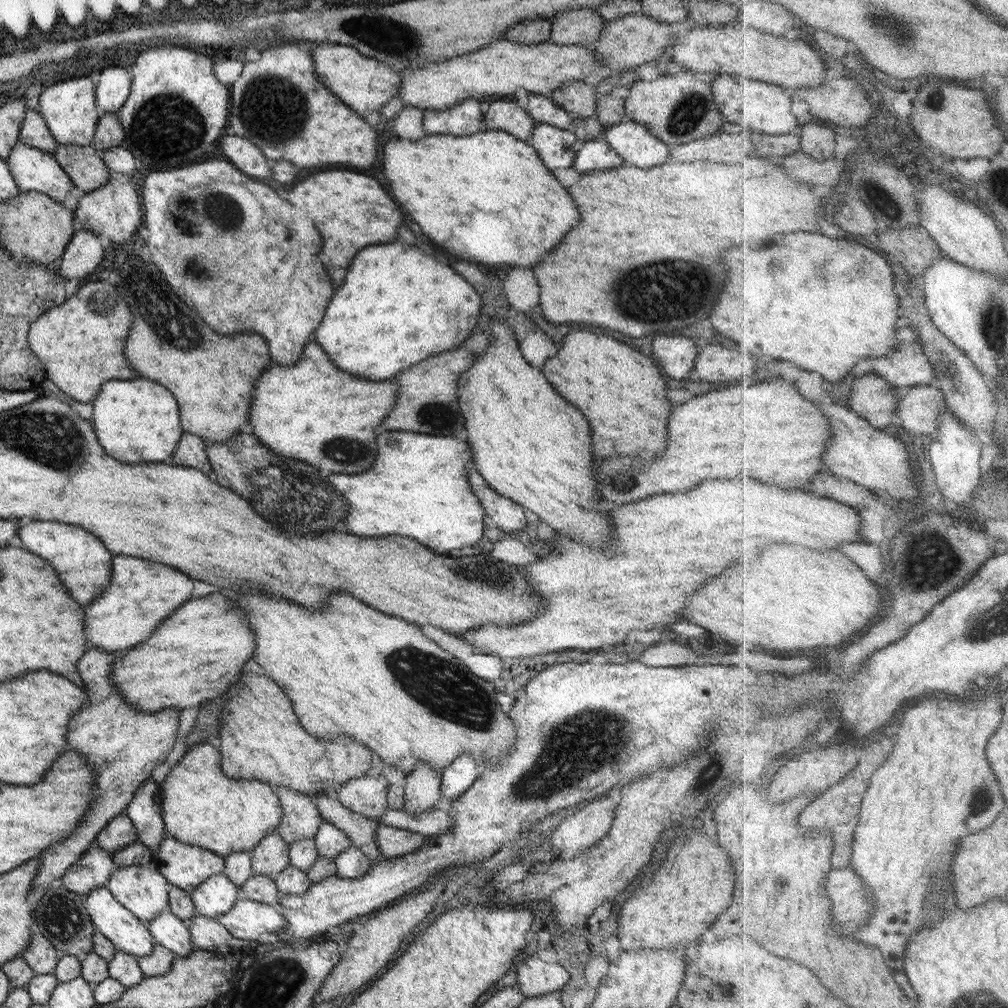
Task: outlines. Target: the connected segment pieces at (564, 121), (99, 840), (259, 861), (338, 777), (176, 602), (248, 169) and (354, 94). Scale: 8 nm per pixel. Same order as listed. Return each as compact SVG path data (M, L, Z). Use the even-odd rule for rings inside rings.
M529 93L526 110L536 123L548 123L567 129L572 124L573 116L557 105L549 96Z
M116 816L96 836L96 844L102 849L114 854L133 842L137 841L137 834L133 822L128 816Z
M277 829L266 834L250 852L254 875L272 877L282 872L289 865L289 845Z
M242 671L240 678L233 684L236 686L234 694L228 688L226 703L220 711L220 736L215 742L219 748L222 773L232 780L258 780L271 787L286 786L299 793L315 796L328 792L336 784L343 785L352 778L367 776L374 758L371 751L346 735L335 740L317 740L307 730L304 730L290 698L286 692L267 675L258 675Z
M124 554L114 556L110 585L100 593L100 598L84 608L84 630L89 646L114 652L146 641L160 622L190 600L192 590L194 582L170 566Z
M224 136L220 140L220 150L224 152L226 160L230 160L240 172L252 178L270 178L270 160L262 154L258 146L248 142L246 138L238 136Z
M320 44L312 48L311 56L314 60L316 76L320 78L320 82L358 114L364 114L368 110L378 110L380 106L385 106L386 102L400 94L402 84L400 72L392 70L391 66L382 64L375 58L360 54L352 46Z

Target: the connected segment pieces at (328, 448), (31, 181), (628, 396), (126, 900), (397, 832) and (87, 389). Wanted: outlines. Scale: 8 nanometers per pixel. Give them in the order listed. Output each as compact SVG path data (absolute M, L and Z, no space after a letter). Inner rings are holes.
M309 341L304 345L304 351L296 359L294 366L278 366L272 364L266 368L254 390L252 390L252 404L248 422L252 426L252 434L270 450L280 456L302 460L318 470L330 472L346 472L346 474L360 474L370 468L376 456L376 436L374 428L380 426L384 416L392 411L396 400L396 384L394 382L370 382L362 378L354 378L344 374L344 370L336 368L324 350L316 346L316 341Z
M18 141L5 161L22 193L38 191L64 204L66 194L75 187L53 153Z
M570 332L554 358L542 366L548 382L562 398L572 402L590 422L592 454L610 456L642 456L654 458L668 442L668 414L672 410L666 400L666 384L660 368L642 352L592 332Z
M152 864L116 867L105 887L141 921L170 911L169 890L173 886Z
M380 823L376 827L376 844L384 859L406 855L416 851L424 845L427 838L409 830L392 828Z
M106 281L88 282L61 305L48 309L35 322L32 322L27 333L27 342L29 349L44 364L48 379L52 380L62 392L66 392L66 395L72 396L78 402L92 402L106 380L138 378L138 372L132 370L132 366L126 362L122 354L124 338L128 334L130 324L132 324L132 314L126 302L118 296L116 288Z

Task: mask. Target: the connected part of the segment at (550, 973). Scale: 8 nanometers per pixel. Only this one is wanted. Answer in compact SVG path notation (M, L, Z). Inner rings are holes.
M529 949L517 961L517 985L525 997L554 993L568 982L570 973L560 963L546 963Z

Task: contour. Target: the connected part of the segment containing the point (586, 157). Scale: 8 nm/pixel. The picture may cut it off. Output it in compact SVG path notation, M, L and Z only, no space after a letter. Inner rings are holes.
M590 140L577 146L573 167L584 174L625 164L625 160L604 140Z

